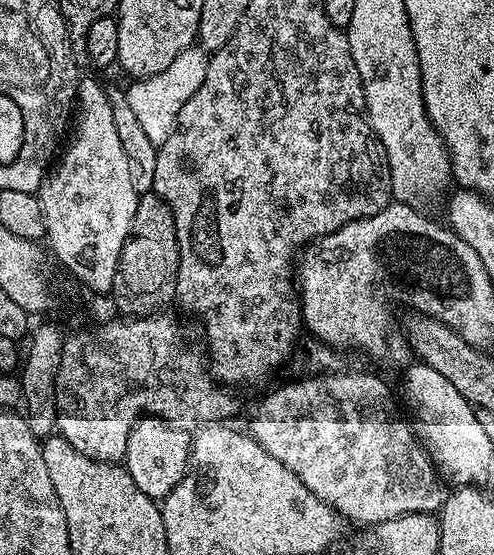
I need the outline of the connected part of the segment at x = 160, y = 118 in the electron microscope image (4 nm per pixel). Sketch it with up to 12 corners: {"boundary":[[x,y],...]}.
{"boundary":[[185,49],[126,89],[154,145],[204,83],[207,50]]}

